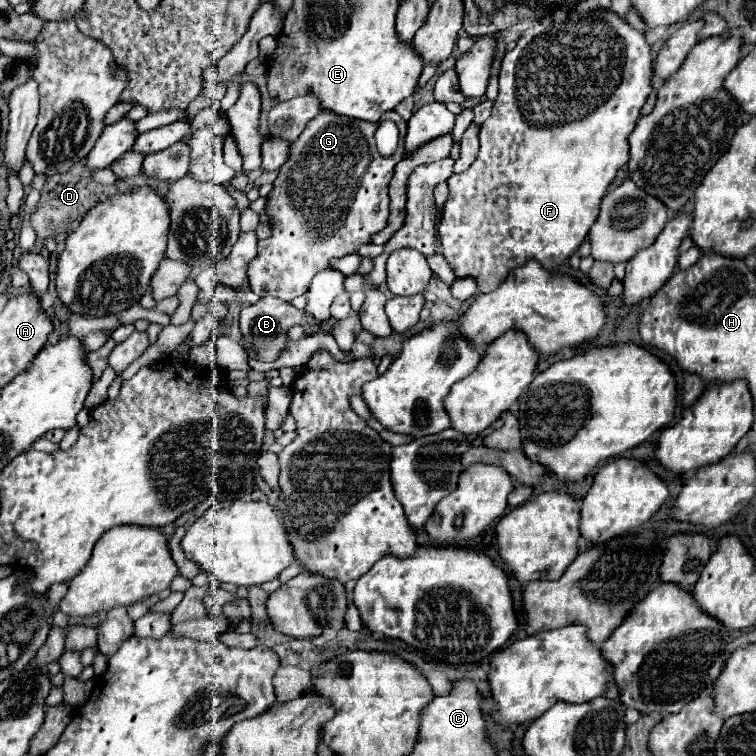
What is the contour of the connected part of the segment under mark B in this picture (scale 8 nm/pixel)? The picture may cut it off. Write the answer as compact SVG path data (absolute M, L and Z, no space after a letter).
M272 296L260 298L256 304L242 308L242 312L240 312L240 332L242 332L244 340L254 344L258 358L264 362L274 362L284 352L286 342L288 342L288 328L294 324L304 324L302 312L296 310L290 302L276 300Z

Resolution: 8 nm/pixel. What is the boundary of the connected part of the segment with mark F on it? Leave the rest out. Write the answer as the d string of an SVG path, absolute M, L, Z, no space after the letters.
M576 4L574 10L558 10L556 14L558 20L562 22L550 22L550 24L536 24L528 30L524 30L518 38L518 44L514 50L506 54L502 64L528 64L534 62L536 50L562 50L562 54L550 54L550 58L536 58L536 66L504 66L500 68L500 92L498 98L494 100L494 108L490 118L480 126L480 154L476 162L462 174L454 174L448 180L448 200L442 208L442 218L438 224L438 238L440 238L440 248L442 254L448 262L448 266L454 270L456 278L474 278L478 284L478 292L492 292L496 290L504 278L508 276L510 270L522 266L528 260L538 260L548 272L556 270L564 260L568 260L584 242L588 228L594 224L600 212L600 202L602 196L606 194L606 188L614 180L616 172L626 166L628 162L628 136L636 126L636 120L640 116L640 108L646 102L646 96L652 90L652 56L650 56L650 46L644 40L642 32L636 32L630 28L620 16L604 10L588 10L586 4Z

